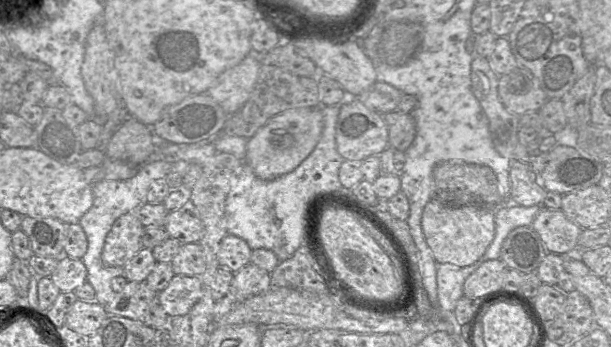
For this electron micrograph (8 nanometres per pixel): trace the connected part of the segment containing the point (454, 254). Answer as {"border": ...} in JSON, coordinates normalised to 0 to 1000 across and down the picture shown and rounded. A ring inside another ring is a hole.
{"border":[[[704,573],[692,605],[691,660],[717,761],[735,758],[753,769],[781,755],[810,680],[810,605],[782,594],[735,594]]]}

